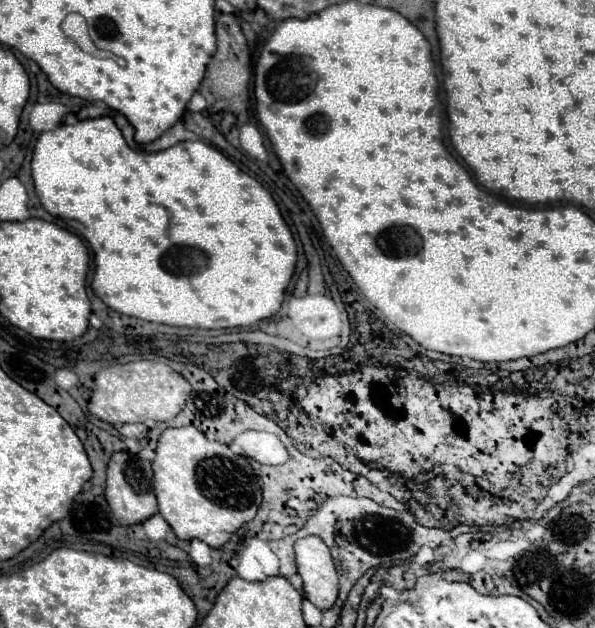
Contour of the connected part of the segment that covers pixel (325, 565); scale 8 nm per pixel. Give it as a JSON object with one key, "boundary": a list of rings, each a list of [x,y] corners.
{"boundary":[[[319,536],[295,542],[297,572],[303,578],[303,594],[319,610],[329,610],[337,600],[337,570],[327,544]]]}

